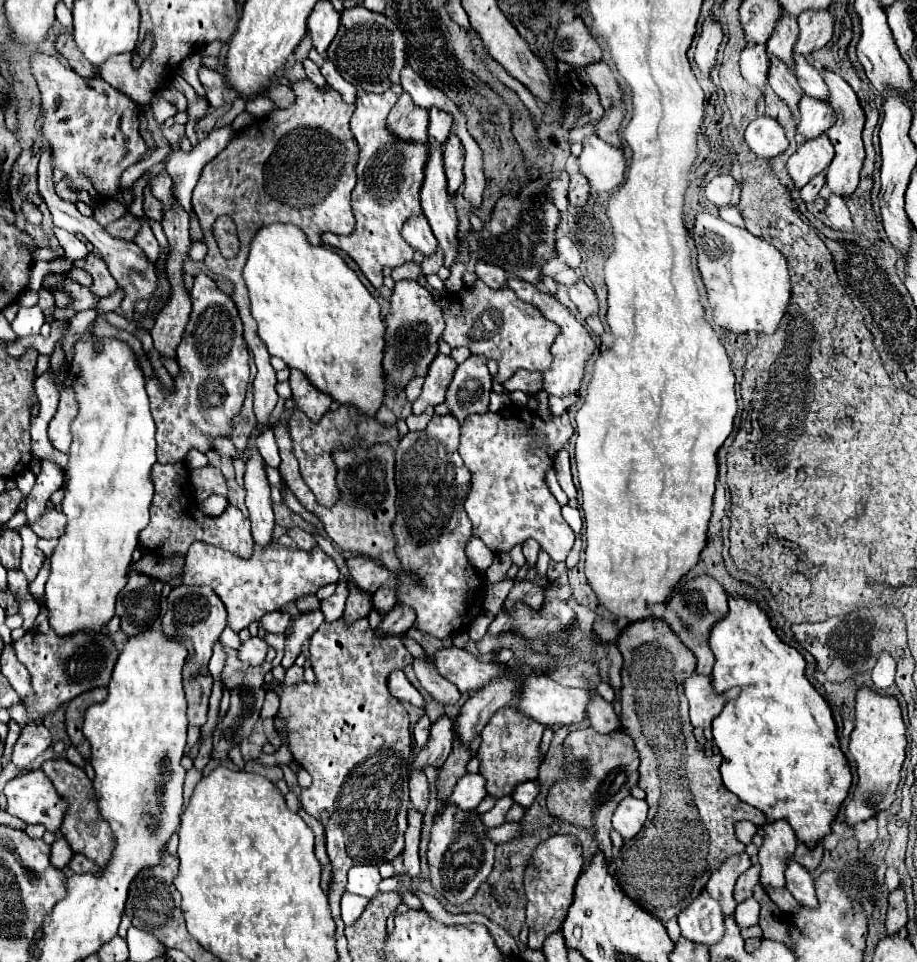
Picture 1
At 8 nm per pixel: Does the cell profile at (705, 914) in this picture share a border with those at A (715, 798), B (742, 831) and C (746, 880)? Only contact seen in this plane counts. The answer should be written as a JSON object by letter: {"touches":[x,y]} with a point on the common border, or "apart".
{"A":{"touches":[690,903]},"B":"apart","C":"apart"}

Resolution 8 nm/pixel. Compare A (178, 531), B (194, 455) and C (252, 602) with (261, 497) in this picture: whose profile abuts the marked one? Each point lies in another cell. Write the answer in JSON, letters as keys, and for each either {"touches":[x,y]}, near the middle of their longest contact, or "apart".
{"A":{"touches":[250,529]},"B":"apart","C":{"touches":[262,546]}}

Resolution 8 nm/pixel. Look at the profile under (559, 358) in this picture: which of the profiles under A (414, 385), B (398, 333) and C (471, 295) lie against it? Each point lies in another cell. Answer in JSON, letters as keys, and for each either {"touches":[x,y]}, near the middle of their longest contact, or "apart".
{"A":"apart","B":"apart","C":{"touches":[545,317]}}

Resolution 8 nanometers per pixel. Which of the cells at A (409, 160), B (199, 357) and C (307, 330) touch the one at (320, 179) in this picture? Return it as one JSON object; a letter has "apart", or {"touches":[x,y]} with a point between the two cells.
{"A":{"touches":[358,154]},"B":{"touches":[242,323]},"C":{"touches":[245,264]}}

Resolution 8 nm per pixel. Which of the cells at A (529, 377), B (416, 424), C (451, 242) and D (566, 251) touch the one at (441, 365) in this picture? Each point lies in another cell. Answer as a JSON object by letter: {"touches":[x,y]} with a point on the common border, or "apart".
{"A":"apart","B":{"touches":[423,410]},"C":"apart","D":"apart"}

